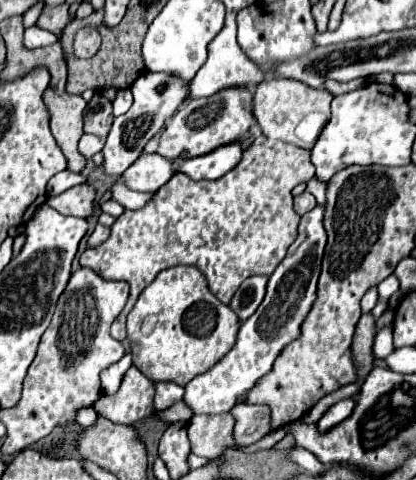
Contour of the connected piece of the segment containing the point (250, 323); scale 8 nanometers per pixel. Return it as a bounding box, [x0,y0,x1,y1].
[185,205,327,415]

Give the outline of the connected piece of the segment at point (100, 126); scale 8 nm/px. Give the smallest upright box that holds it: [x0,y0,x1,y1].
[83,93,113,139]

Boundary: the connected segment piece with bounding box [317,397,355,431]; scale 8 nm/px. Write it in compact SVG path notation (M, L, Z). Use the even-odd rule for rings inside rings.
M349 397L349 399L343 399L343 401L339 401L339 403L333 403L323 415L321 415L321 419L319 419L319 431L327 431L329 427L333 427L333 425L337 425L337 423L341 423L343 419L347 419L349 417L349 413L353 411L353 407L355 407L355 401Z

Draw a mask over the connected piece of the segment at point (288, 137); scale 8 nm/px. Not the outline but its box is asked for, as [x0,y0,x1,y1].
[253,77,333,150]

